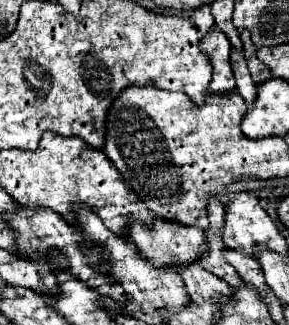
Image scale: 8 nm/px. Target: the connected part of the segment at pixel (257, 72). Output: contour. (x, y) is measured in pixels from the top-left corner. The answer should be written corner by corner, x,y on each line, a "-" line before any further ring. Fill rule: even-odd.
252,52
252,54
246,54
246,62
248,62
250,74
252,74
252,78
254,78
256,84
260,84
260,82
264,82
264,80
270,78
270,70
268,70
268,66
264,66
264,62
260,62
258,56
256,56
254,52

